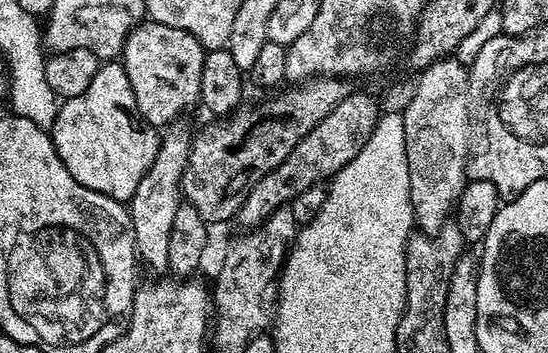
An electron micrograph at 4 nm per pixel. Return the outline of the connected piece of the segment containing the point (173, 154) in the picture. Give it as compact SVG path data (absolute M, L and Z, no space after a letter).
M177 121L163 132L154 165L150 165L146 177L138 181L138 189L134 189L130 200L136 254L139 262L143 266L145 263L152 271L163 272L168 266L170 225L174 225L174 213L182 202L180 182L188 164L194 138L193 128L183 127L182 124L183 122Z

